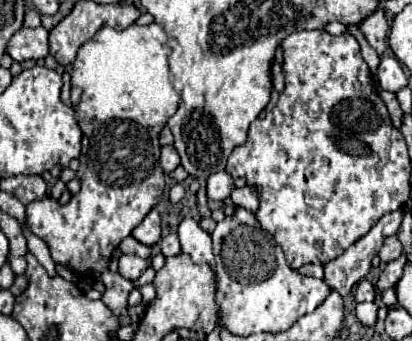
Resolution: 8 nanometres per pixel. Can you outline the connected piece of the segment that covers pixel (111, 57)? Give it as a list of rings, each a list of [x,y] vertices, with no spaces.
[[[133,23],[123,31],[101,27],[97,35],[79,49],[77,59],[67,65],[67,71],[71,75],[73,109],[81,111],[89,119],[87,123],[81,123],[81,127],[87,129],[85,135],[89,137],[87,153],[85,157],[79,157],[81,167],[77,171],[77,177],[81,181],[81,191],[75,193],[65,205],[50,196],[27,205],[25,227],[47,243],[55,263],[67,267],[77,277],[91,277],[105,285],[101,301],[121,317],[121,325],[131,323],[127,315],[127,297],[133,291],[133,283],[129,279],[123,279],[119,273],[111,273],[109,259],[119,243],[129,237],[131,231],[145,219],[153,205],[161,201],[165,189],[165,173],[159,165],[159,131],[179,107],[179,95],[171,85],[169,55],[171,49],[167,45],[167,35],[157,23],[145,27]]]

